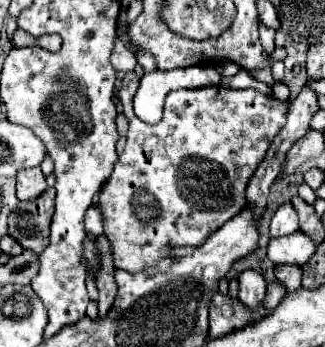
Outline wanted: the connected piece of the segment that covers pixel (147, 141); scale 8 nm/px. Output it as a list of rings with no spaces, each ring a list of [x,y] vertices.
[[[126,72],[118,96],[120,96],[122,106],[124,106],[124,116],[130,120],[130,128],[128,128],[128,136],[126,136],[128,142],[126,142],[124,154],[118,158],[118,162],[114,166],[112,176],[104,184],[102,194],[100,194],[100,202],[98,202],[98,206],[100,206],[102,214],[104,214],[104,232],[106,232],[108,240],[110,240],[110,244],[112,244],[114,266],[120,268],[120,270],[126,270],[126,272],[138,272],[138,270],[144,270],[148,266],[156,266],[158,260],[170,256],[172,248],[178,248],[178,246],[194,246],[194,248],[202,246],[202,242],[206,242],[206,238],[212,232],[216,232],[220,226],[224,226],[230,218],[234,218],[246,206],[246,184],[252,178],[252,174],[258,168],[258,164],[262,162],[262,158],[266,156],[266,150],[272,144],[272,140],[276,138],[278,130],[286,124],[286,104],[288,104],[284,100],[260,94],[256,90],[230,90],[230,88],[222,88],[222,86],[208,86],[208,88],[198,88],[198,90],[174,90],[174,92],[170,92],[166,96],[162,122],[146,124],[146,122],[140,122],[138,116],[132,110],[132,100],[134,100],[136,90],[138,90],[136,74]]]

